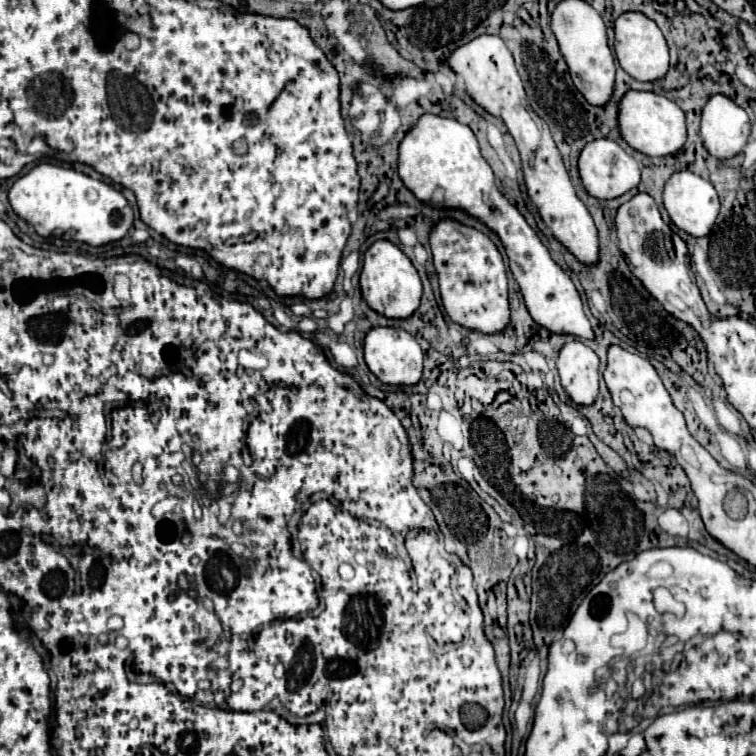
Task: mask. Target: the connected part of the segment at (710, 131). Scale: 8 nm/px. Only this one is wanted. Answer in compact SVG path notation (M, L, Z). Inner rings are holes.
M721 94L709 98L701 116L701 136L711 156L727 160L741 154L749 132L751 124L743 108Z

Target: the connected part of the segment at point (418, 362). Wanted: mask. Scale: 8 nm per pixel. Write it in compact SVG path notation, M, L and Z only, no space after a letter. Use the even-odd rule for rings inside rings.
M377 326L371 328L363 340L365 350L365 362L369 370L385 384L395 386L411 386L417 384L423 372L423 350L419 342L401 328L389 328L389 326Z

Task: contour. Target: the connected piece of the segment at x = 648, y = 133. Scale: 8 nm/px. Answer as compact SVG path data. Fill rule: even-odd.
M627 92L619 104L619 130L627 144L647 156L669 156L683 148L687 140L687 124L683 110L665 96L653 92Z

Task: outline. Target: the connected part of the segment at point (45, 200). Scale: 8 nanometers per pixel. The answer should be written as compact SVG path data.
M37 164L23 174L9 190L9 202L17 216L27 220L37 234L57 236L75 230L75 240L91 246L121 240L133 226L135 214L127 198L103 180L95 180L73 168L57 164Z

